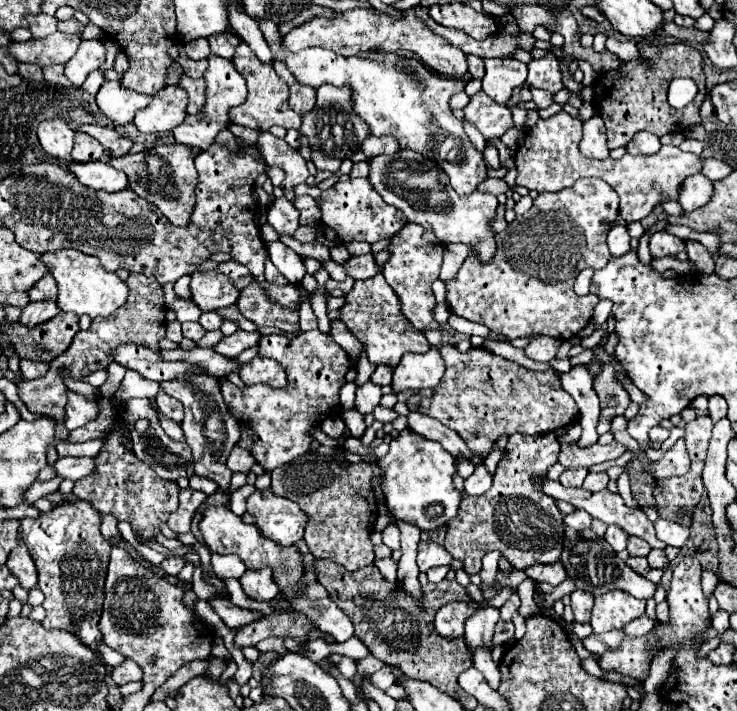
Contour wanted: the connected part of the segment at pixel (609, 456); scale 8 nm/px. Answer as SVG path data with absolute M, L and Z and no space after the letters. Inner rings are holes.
M616 440L612 444L608 444L608 446L594 444L590 448L578 448L576 444L562 444L558 462L564 468L590 468L594 464L600 464L600 462L606 462L606 460L614 460L614 458L622 456L626 450L628 448L618 444Z

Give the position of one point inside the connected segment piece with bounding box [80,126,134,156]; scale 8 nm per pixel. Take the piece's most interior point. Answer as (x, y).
(115, 145)

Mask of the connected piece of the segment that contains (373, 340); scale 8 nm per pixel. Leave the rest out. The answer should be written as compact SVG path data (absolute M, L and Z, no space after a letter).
M376 274L368 280L356 280L354 290L346 296L346 306L340 310L340 314L344 324L348 324L348 328L360 336L360 342L364 344L366 356L372 364L388 364L394 368L406 352L430 350L424 334L416 330L400 312L400 302L382 274Z

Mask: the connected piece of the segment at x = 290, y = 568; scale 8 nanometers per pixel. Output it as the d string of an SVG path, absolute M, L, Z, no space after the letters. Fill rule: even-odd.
M208 506L204 510L204 516L200 520L200 532L204 538L204 544L218 554L236 554L246 568L272 568L274 570L274 580L280 586L280 590L292 590L298 588L298 584L302 584L302 574L304 574L304 566L302 566L302 556L296 550L296 546L292 548L284 548L274 544L272 540L268 540L266 536L262 536L262 532L254 526L254 524L246 524L242 522L240 516L232 514L230 508L226 506Z

